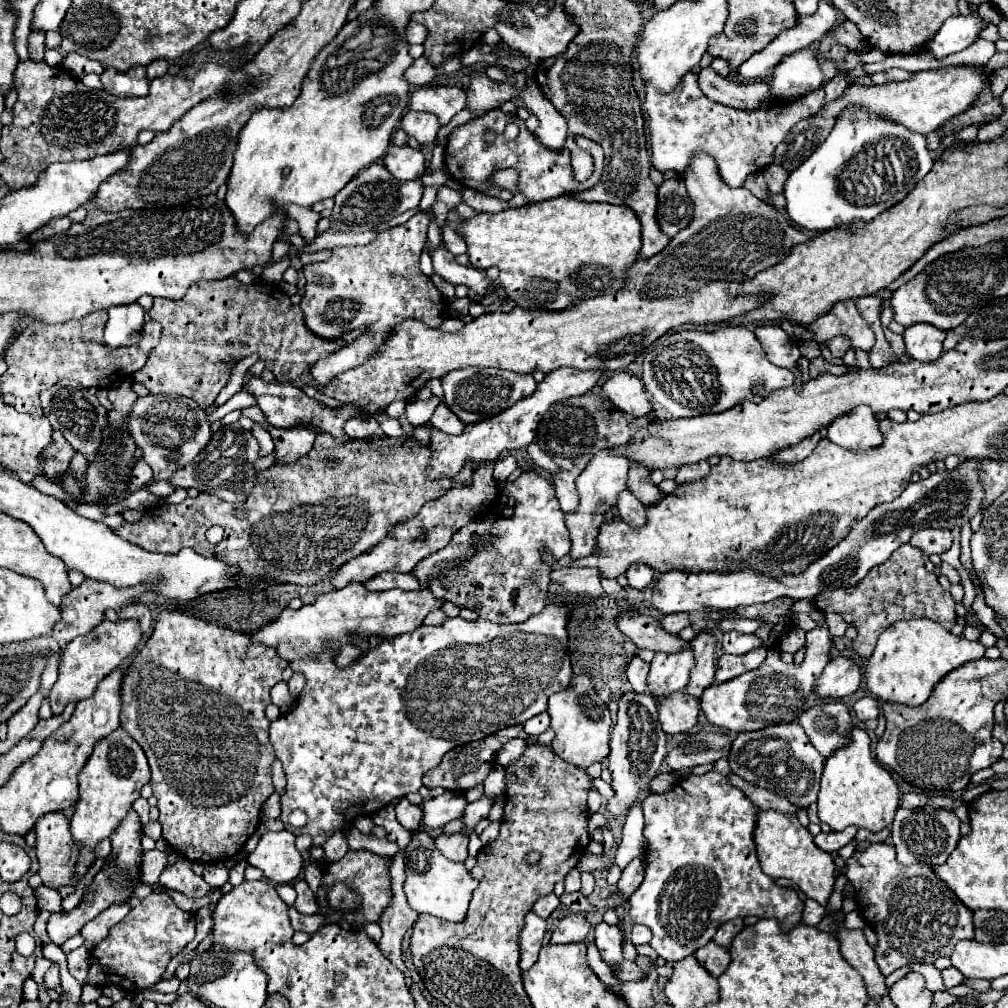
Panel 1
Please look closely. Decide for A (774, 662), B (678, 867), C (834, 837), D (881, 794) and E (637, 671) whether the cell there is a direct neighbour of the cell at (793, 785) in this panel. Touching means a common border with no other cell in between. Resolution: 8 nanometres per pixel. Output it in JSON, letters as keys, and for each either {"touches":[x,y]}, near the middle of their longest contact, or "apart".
{"A":{"touches":[765,726]},"B":{"touches":[729,764]},"C":"apart","D":{"touches":[819,780]},"E":"apart"}

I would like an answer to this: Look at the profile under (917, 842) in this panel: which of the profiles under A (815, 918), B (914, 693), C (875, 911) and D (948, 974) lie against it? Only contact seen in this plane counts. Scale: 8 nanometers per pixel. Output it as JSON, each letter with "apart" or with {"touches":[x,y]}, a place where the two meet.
{"A":"apart","B":"apart","C":{"touches":[909,864]},"D":"apart"}

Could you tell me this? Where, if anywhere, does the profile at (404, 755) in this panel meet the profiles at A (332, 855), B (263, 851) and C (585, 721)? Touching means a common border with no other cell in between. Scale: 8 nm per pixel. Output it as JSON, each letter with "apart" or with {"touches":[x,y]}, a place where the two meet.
{"A":{"touches":[332,834]},"B":{"touches":[291,831]},"C":{"touches":[557,692]}}

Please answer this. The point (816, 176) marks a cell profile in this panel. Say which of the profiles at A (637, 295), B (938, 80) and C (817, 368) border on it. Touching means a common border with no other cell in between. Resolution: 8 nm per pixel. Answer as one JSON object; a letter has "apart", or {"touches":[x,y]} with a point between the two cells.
{"A":{"touches":[797,226]},"B":{"touches":[880,116]},"C":"apart"}

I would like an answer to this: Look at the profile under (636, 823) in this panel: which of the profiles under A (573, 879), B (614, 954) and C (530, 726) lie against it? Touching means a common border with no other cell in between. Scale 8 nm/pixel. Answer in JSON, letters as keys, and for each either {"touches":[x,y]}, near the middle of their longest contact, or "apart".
{"A":"apart","B":"apart","C":"apart"}

